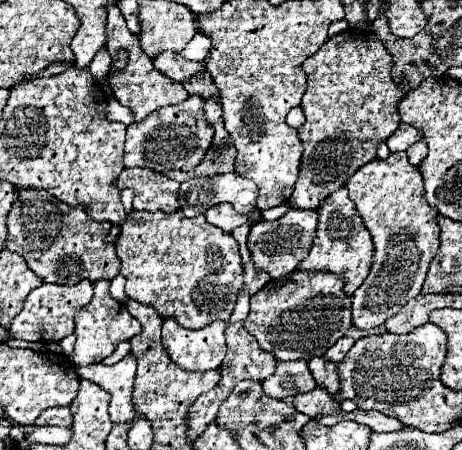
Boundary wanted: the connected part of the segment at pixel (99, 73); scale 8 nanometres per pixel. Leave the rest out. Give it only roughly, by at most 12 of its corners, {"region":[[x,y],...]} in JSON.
{"region":[[102,49],[92,59],[88,71],[96,81],[108,75],[110,55]]}

